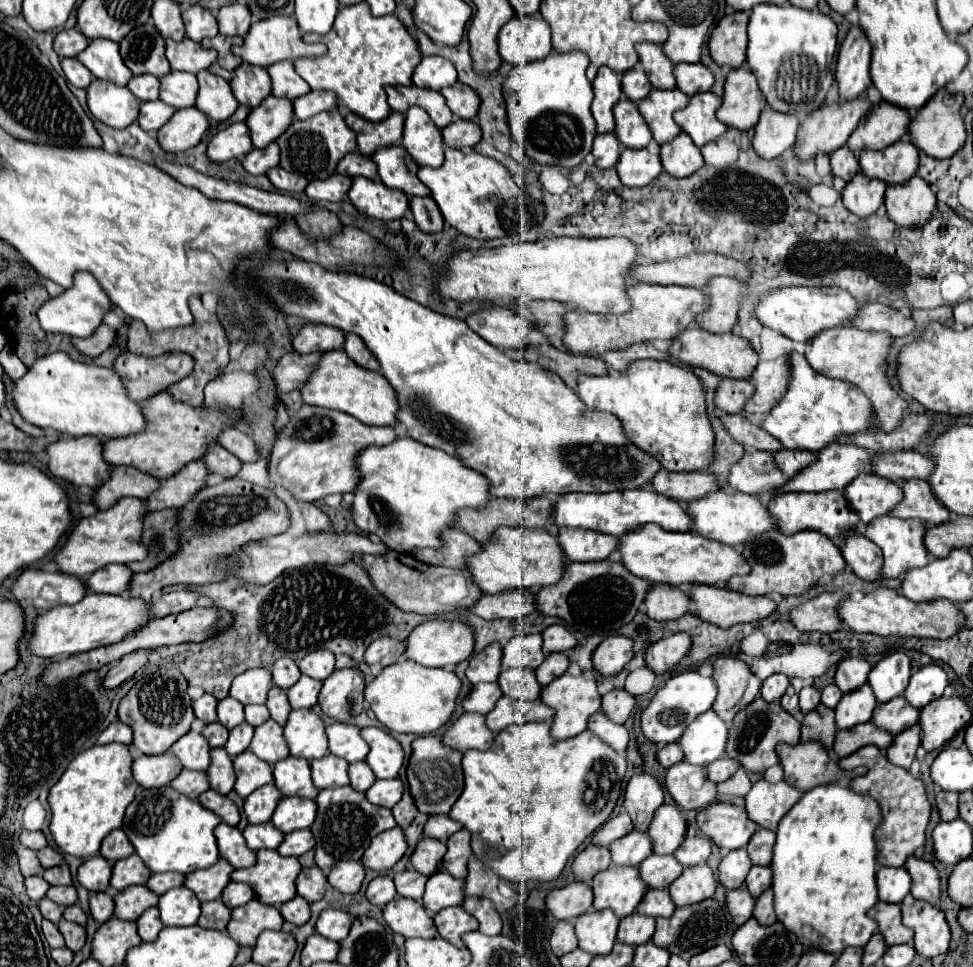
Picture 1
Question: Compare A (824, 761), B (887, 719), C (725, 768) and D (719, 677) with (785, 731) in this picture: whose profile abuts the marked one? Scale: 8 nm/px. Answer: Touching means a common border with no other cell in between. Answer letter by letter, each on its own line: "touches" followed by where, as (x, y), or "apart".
A: touches (785, 743)
B: apart
C: touches (734, 759)
D: touches (743, 707)

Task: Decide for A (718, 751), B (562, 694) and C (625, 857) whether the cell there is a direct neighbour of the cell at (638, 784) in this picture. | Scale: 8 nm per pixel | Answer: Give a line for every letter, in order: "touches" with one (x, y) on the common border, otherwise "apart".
A: apart
B: apart
C: touches (640, 830)

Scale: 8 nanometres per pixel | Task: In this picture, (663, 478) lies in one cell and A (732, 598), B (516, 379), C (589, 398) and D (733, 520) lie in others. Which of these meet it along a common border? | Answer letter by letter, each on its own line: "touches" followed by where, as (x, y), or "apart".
A: apart
B: touches (652, 476)
C: touches (681, 471)
D: touches (701, 496)

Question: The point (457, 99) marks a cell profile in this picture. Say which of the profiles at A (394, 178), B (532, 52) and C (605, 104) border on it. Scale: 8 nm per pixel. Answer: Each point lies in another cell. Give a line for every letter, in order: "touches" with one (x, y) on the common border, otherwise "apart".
A: apart
B: apart
C: apart

